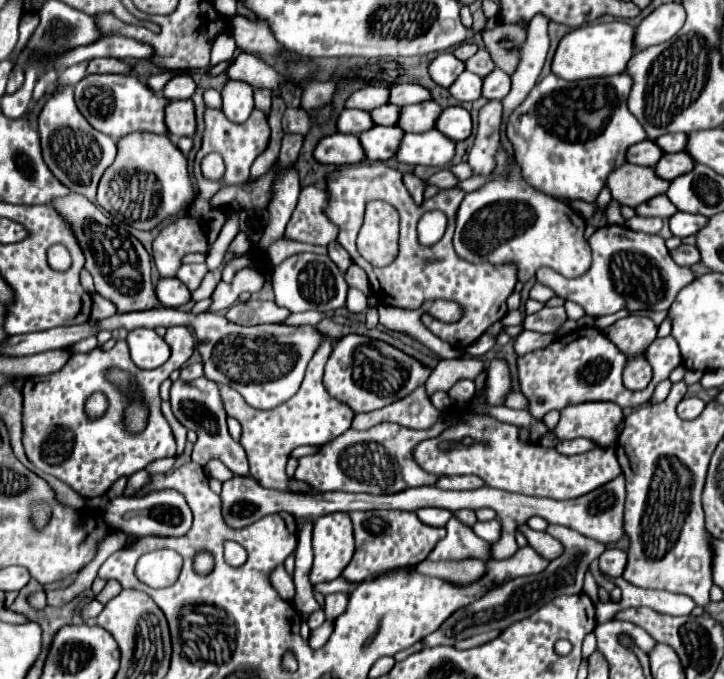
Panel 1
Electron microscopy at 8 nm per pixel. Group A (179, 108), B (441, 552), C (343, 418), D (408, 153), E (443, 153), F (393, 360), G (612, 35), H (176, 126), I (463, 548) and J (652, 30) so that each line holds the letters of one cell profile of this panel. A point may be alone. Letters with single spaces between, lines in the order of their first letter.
A H
B I
C
D E
F
G
J

